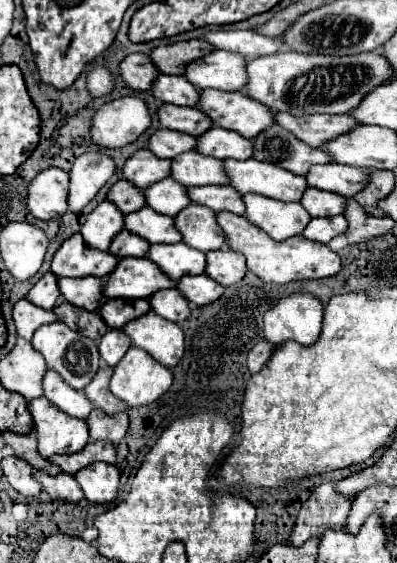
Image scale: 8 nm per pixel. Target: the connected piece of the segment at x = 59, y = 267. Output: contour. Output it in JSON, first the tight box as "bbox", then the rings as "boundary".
{"bbox":[52,234,116,276],"boundary":[[[72,234],[64,244],[58,248],[58,252],[52,258],[52,274],[56,276],[106,276],[116,266],[116,258],[110,258],[106,252],[90,250],[86,246],[84,238],[80,234]]]}

